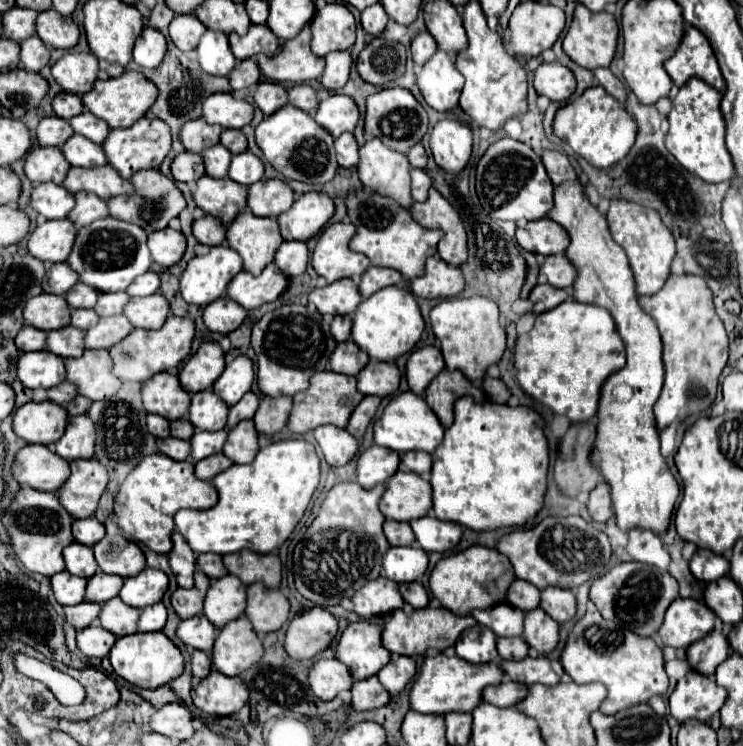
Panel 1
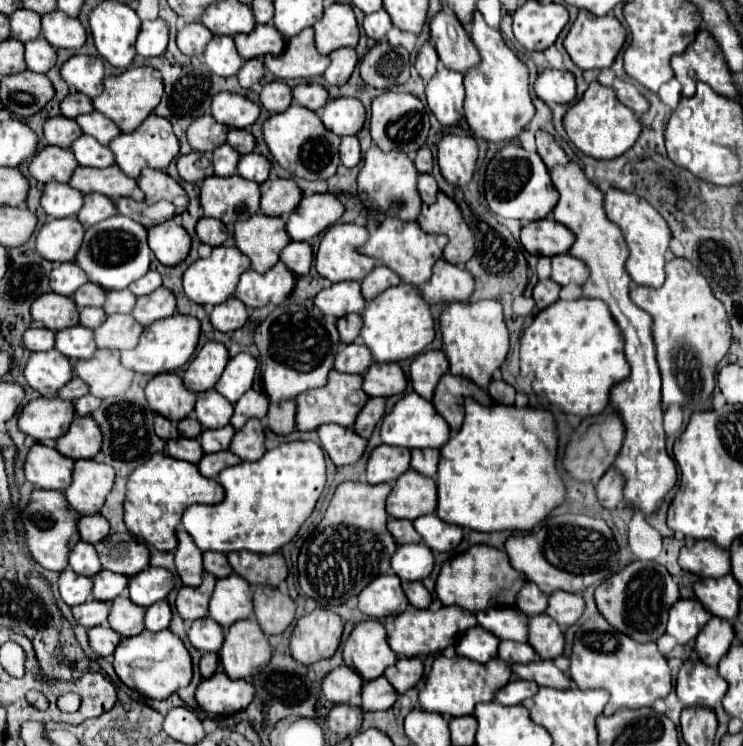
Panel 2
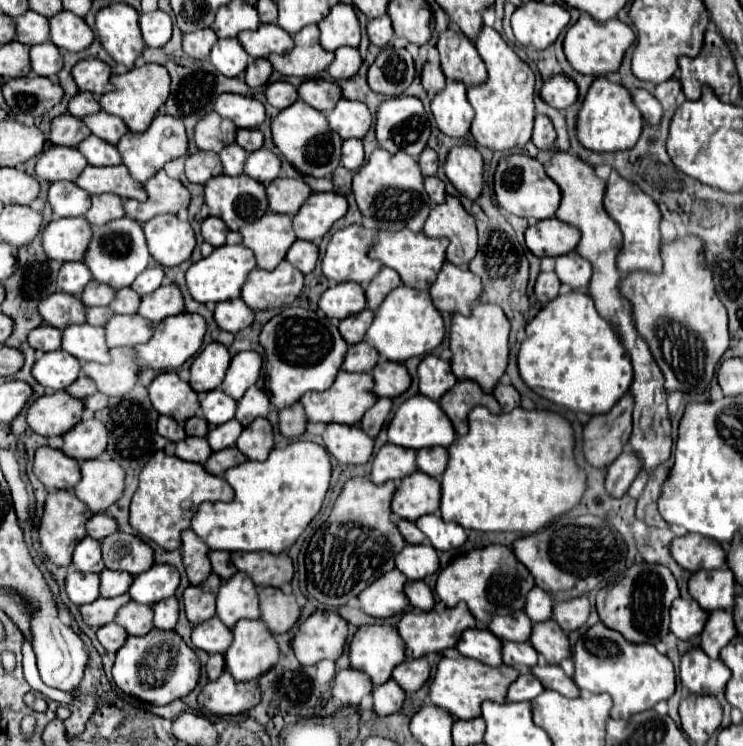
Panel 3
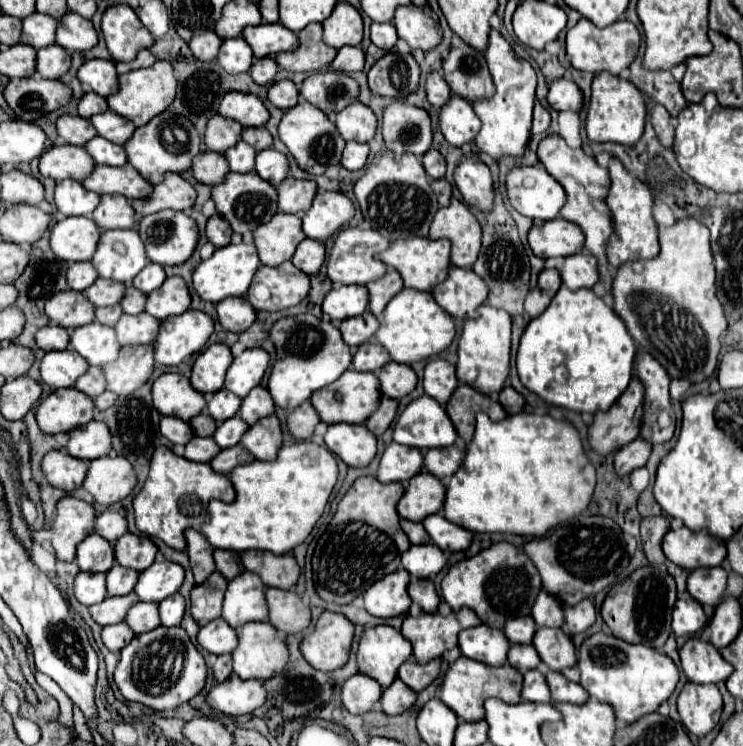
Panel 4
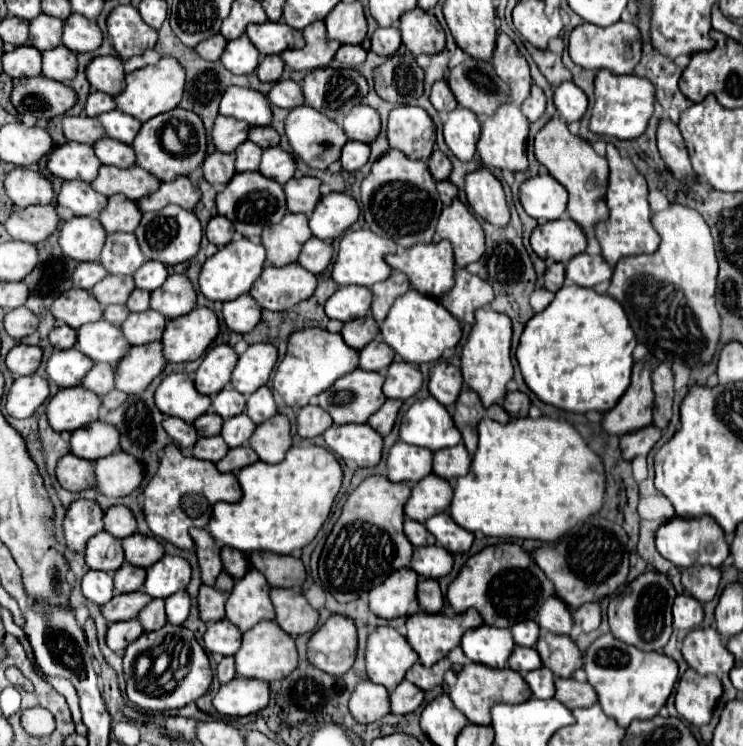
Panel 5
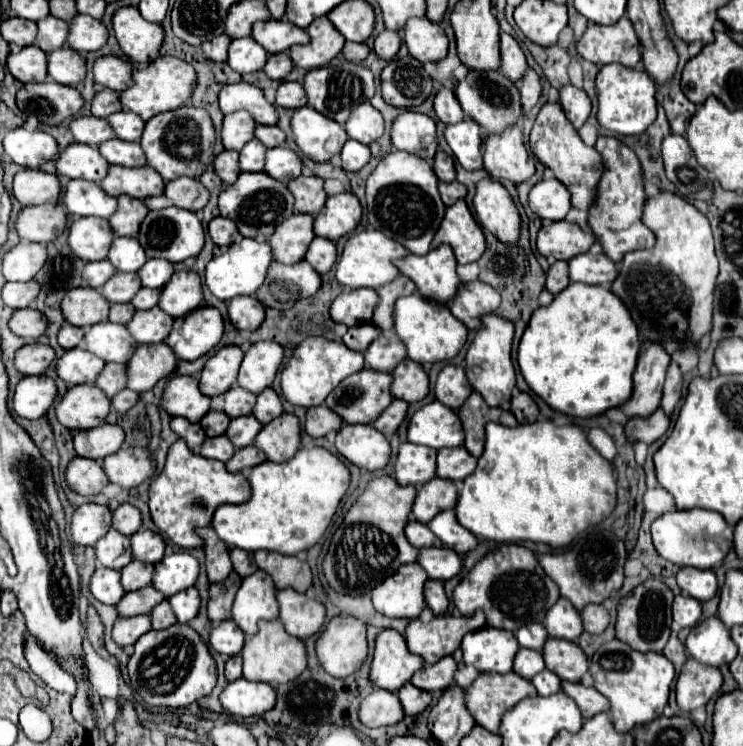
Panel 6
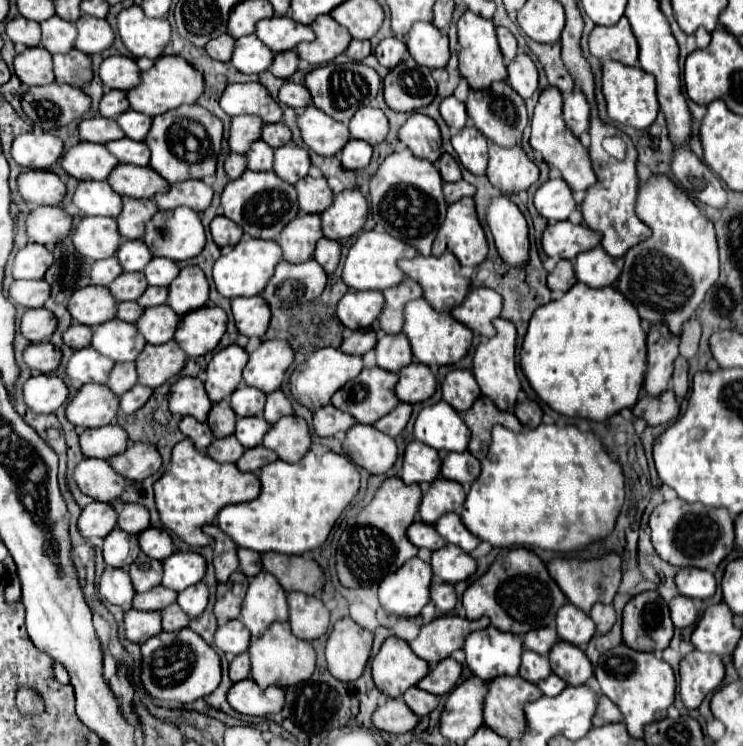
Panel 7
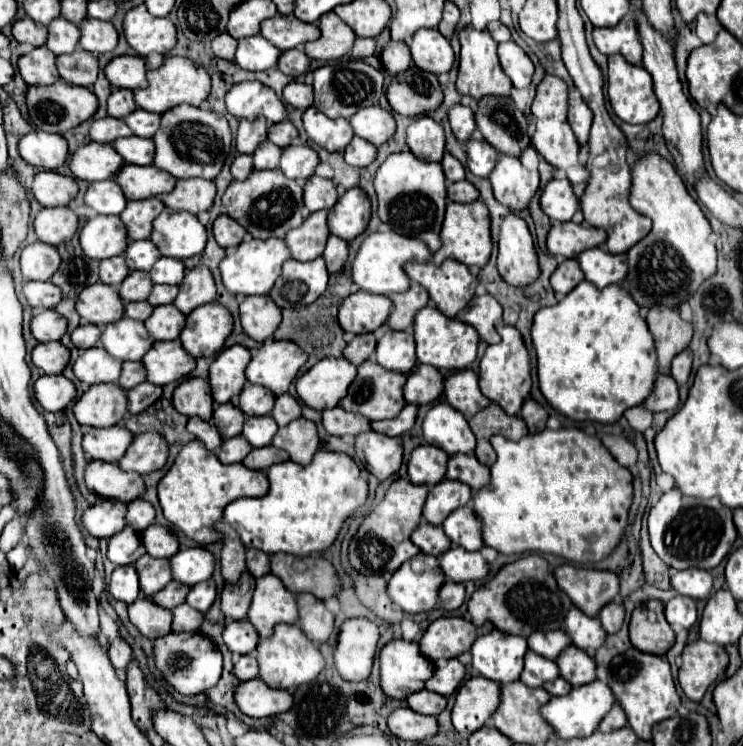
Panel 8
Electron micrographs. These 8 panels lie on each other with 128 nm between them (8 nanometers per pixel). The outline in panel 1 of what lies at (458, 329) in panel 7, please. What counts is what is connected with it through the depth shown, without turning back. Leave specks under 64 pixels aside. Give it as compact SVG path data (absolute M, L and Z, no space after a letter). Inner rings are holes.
M398 286L378 290L370 298L362 300L356 312L352 314L350 338L360 346L360 350L368 352L368 356L374 360L392 362L398 356L410 352L422 338L422 332L424 332L424 320L420 316L420 308L414 296Z

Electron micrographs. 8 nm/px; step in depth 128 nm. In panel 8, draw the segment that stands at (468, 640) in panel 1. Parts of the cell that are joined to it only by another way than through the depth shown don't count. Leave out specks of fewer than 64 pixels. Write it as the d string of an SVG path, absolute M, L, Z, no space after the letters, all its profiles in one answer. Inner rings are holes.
M492 630L472 644L472 668L494 682L518 680L528 650L526 638L518 634L504 634Z

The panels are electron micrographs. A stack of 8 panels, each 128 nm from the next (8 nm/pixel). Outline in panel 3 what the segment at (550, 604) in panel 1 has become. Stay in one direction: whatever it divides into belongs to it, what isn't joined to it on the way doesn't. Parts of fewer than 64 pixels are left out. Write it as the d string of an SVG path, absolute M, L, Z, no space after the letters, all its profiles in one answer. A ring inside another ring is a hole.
M580 596L568 602L556 602L552 618L560 624L564 632L572 632L586 622L588 614L590 614L590 602L586 596Z

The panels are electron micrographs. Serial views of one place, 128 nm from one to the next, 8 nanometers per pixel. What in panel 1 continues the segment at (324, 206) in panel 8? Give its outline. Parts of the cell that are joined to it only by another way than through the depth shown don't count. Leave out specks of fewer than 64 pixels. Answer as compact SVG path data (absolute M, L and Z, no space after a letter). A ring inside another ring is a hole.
M260 180L248 186L248 208L256 216L276 218L294 202L294 192L284 180Z

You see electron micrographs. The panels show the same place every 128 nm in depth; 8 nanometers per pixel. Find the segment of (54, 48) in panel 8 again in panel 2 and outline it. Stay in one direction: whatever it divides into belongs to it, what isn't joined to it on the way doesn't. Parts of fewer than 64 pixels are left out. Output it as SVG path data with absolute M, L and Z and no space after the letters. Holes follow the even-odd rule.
M20 8L14 14L10 14L10 36L20 42L30 42L40 36L40 16L32 10Z

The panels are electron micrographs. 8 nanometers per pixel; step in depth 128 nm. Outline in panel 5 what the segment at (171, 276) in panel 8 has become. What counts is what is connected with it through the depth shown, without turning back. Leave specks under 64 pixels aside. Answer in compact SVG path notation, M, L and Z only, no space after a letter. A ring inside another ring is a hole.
M144 262L134 274L136 288L142 288L148 292L162 286L166 278L168 278L168 272L166 272L166 266L162 262Z

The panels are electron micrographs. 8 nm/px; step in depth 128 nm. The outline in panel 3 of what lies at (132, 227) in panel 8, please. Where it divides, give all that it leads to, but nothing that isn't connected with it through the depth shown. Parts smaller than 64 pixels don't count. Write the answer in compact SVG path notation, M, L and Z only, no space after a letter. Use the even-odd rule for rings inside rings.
M98 194L92 196L92 206L86 212L86 220L92 226L100 226L104 222L116 220L124 216L124 208L122 208L122 198L116 194Z

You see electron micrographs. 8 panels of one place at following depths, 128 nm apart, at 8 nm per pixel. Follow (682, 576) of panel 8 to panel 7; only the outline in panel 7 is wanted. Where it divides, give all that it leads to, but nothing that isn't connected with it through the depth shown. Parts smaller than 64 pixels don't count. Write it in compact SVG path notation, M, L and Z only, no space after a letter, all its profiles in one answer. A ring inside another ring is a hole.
M680 568L676 574L676 586L682 596L688 598L712 598L716 592L716 580L714 574L708 570L696 570L696 568Z

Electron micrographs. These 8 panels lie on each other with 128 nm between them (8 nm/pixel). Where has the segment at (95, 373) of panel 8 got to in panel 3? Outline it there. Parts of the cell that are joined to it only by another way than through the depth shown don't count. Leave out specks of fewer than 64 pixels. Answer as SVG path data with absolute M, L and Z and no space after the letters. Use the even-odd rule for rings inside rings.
M64 350L46 352L34 362L32 376L50 392L64 390L80 376L80 362L72 354L64 354Z

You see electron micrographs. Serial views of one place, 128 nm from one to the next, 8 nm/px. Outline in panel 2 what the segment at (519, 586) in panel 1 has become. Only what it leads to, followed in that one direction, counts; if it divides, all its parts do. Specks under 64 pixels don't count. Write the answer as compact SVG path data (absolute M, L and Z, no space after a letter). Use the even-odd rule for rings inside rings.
M526 582L520 590L520 594L516 596L516 606L528 616L536 616L536 614L542 614L546 610L548 596L542 594L532 582Z

